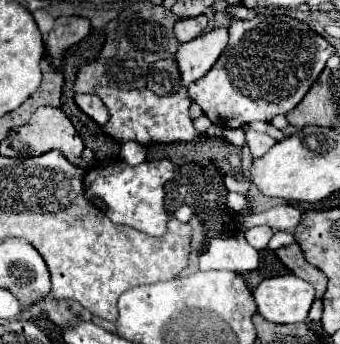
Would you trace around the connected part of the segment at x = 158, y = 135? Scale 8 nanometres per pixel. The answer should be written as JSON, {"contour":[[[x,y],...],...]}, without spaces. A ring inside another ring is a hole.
{"contour":[[[98,87],[96,95],[106,103],[108,111],[110,111],[110,121],[102,129],[120,143],[128,141],[128,139],[134,139],[142,145],[172,143],[172,141],[192,141],[198,135],[202,135],[192,125],[192,119],[188,115],[190,99],[182,91],[178,91],[176,95],[158,97],[147,88],[122,91],[122,89]]]}

